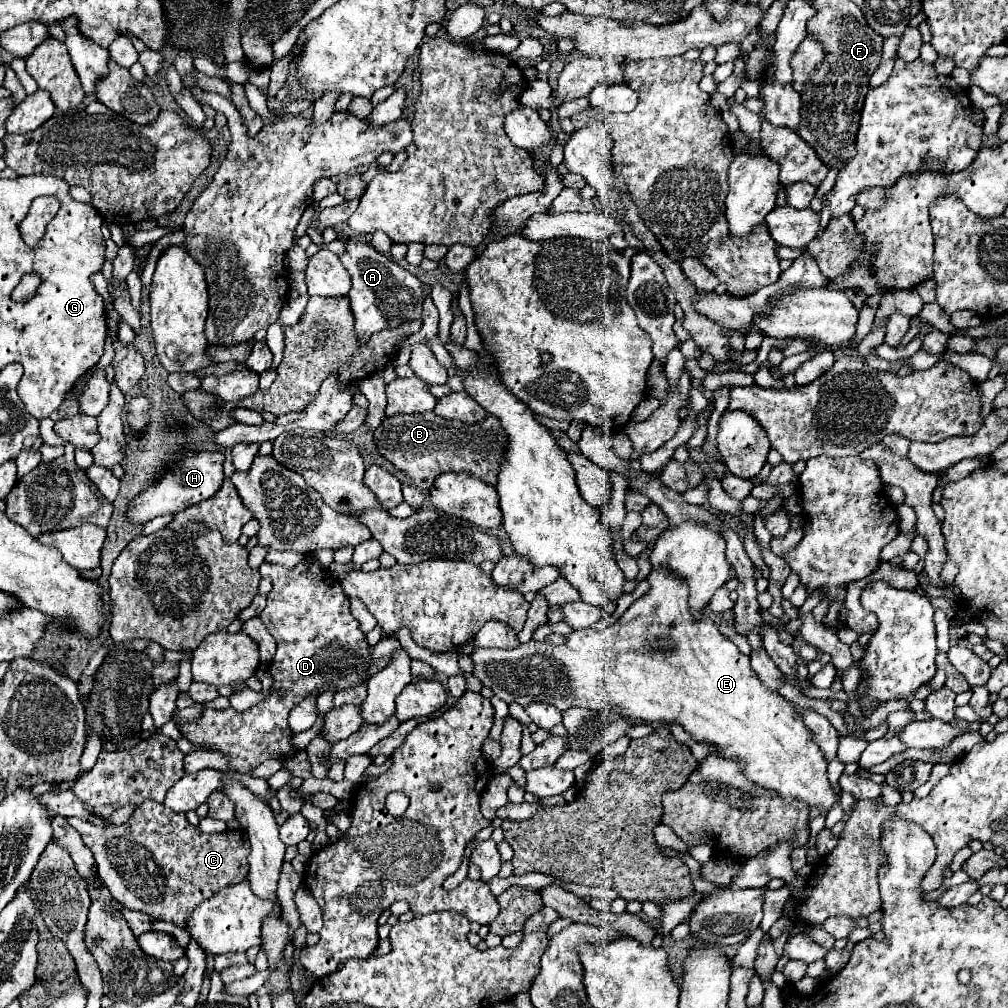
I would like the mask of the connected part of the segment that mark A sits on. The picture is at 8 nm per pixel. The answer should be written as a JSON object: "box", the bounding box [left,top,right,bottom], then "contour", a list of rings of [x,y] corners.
{"box":[337,232,423,344],"contour":[[[337,232],[337,238],[343,242],[345,252],[339,254],[341,264],[351,274],[351,310],[355,314],[355,330],[359,334],[359,344],[365,344],[367,338],[383,328],[395,328],[403,322],[419,320],[423,314],[423,282],[393,262],[389,256],[379,254],[367,242],[355,242],[347,234]]]}

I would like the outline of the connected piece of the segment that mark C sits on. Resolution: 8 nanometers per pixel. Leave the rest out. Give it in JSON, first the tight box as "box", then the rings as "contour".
{"box":[69,802,251,928],"contour":[[[143,802],[143,806],[117,828],[101,828],[83,818],[69,818],[69,824],[93,852],[99,878],[117,902],[129,910],[145,912],[151,918],[175,922],[181,928],[195,906],[225,886],[239,884],[247,878],[247,854],[251,844],[243,830],[203,834],[189,824],[185,814],[177,814],[157,802]]]}

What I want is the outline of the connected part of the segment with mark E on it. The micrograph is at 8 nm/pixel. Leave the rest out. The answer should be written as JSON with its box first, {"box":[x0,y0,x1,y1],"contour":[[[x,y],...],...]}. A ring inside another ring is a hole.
{"box":[471,570,839,812],"contour":[[[651,570],[647,580],[651,584],[649,594],[635,600],[625,614],[603,632],[593,628],[575,630],[569,634],[567,644],[561,646],[531,640],[529,644],[519,644],[515,650],[475,650],[471,654],[475,662],[473,674],[507,704],[517,702],[527,706],[531,702],[545,702],[561,712],[571,706],[587,710],[623,708],[623,716],[639,718],[649,724],[677,722],[697,742],[707,742],[725,754],[725,758],[739,762],[741,772],[751,782],[775,790],[785,802],[801,800],[809,808],[817,806],[829,812],[839,802],[839,794],[835,794],[827,778],[827,760],[813,732],[805,726],[803,716],[795,712],[793,704],[781,694],[761,686],[759,676],[751,670],[749,656],[741,654],[739,648],[717,630],[713,620],[703,618],[691,622],[687,586],[683,586],[679,578],[671,578],[667,570]]]}

